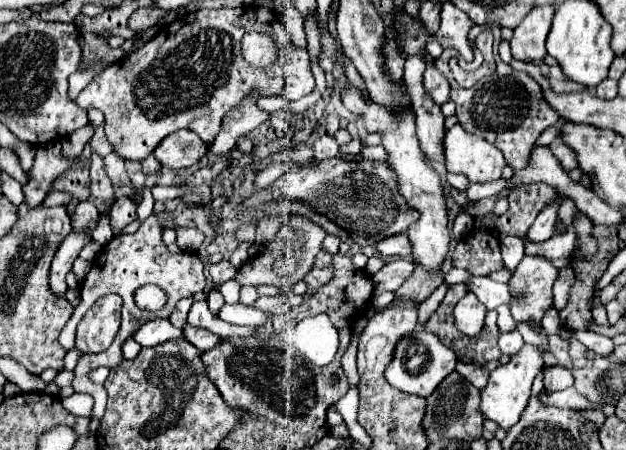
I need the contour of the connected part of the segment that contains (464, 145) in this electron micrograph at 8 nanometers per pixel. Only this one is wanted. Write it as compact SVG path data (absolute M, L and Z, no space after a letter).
M459 123L445 133L445 167L449 173L461 173L469 181L495 181L505 168L503 153L481 139L469 135Z

